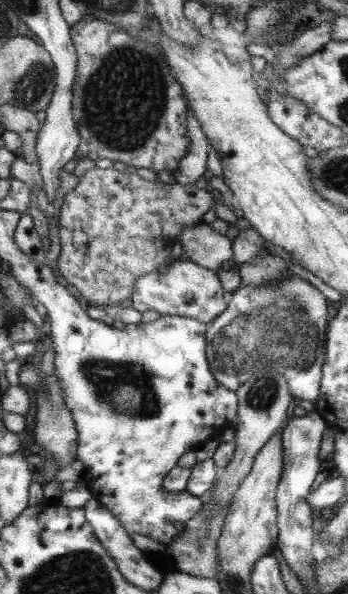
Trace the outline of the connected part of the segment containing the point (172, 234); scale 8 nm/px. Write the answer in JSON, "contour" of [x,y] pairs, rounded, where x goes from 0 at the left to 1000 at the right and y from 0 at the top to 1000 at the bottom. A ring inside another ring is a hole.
{"contour":[[[267,281],[247,286],[221,301],[221,313],[213,313],[184,333],[178,333],[178,343],[170,350],[170,380],[164,384],[167,401],[172,409],[172,424],[164,433],[164,449],[172,461],[181,465],[184,471],[195,478],[207,478],[224,492],[244,502],[261,513],[287,515],[296,513],[336,513],[339,508],[362,505],[376,497],[376,488],[382,487],[385,473],[417,461],[448,456],[454,448],[471,441],[471,436],[491,428],[494,414],[509,407],[509,397],[537,382],[555,380],[557,377],[572,377],[580,372],[580,362],[598,357],[606,345],[606,333],[612,325],[592,316],[583,308],[575,310],[540,310],[517,311],[500,310],[460,310],[451,303],[443,306],[428,306],[425,303],[408,301],[391,291],[359,291],[356,288],[339,288],[325,283],[282,283]],[[213,387],[236,387],[241,391],[241,404],[236,404],[236,431],[213,421],[207,414],[207,394]]]}

